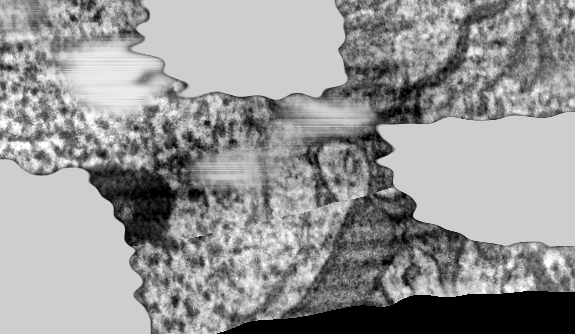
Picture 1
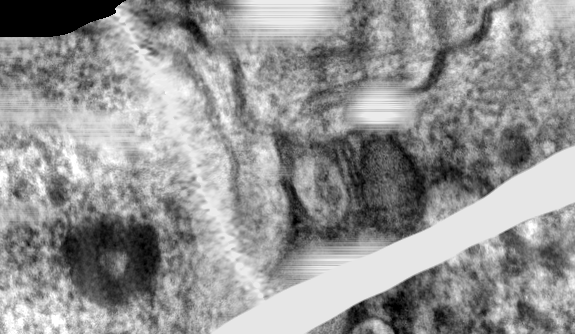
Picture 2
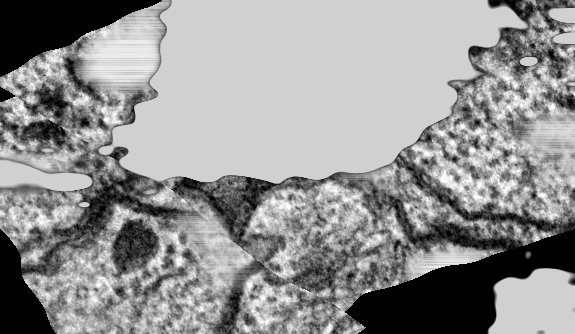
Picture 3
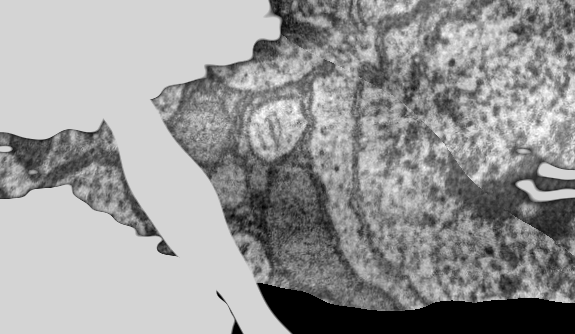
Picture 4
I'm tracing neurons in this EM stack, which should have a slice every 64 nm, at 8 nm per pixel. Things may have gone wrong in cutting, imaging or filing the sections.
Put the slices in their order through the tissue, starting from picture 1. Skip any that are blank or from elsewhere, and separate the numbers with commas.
1, 2, 4, 3

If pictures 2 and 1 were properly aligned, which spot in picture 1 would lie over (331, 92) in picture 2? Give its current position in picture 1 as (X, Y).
(359, 68)

